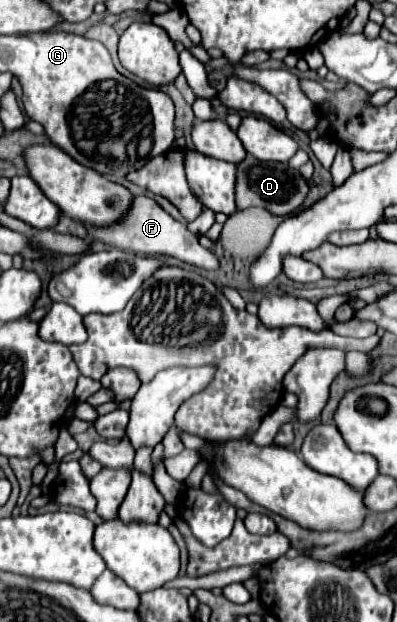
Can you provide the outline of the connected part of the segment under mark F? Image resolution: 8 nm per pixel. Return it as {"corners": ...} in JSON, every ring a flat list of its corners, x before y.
{"corners":[[144,195,134,197,128,213,122,215,114,225,90,227,88,233,94,239,108,243,112,247,118,247,118,249,128,249,128,251,134,251,140,255,168,255,168,257,176,257,184,263,198,265,202,269,218,269,218,259,214,257,214,253,210,249,200,247,198,237,194,233,190,233,184,223,172,219,154,199,144,197]]}

